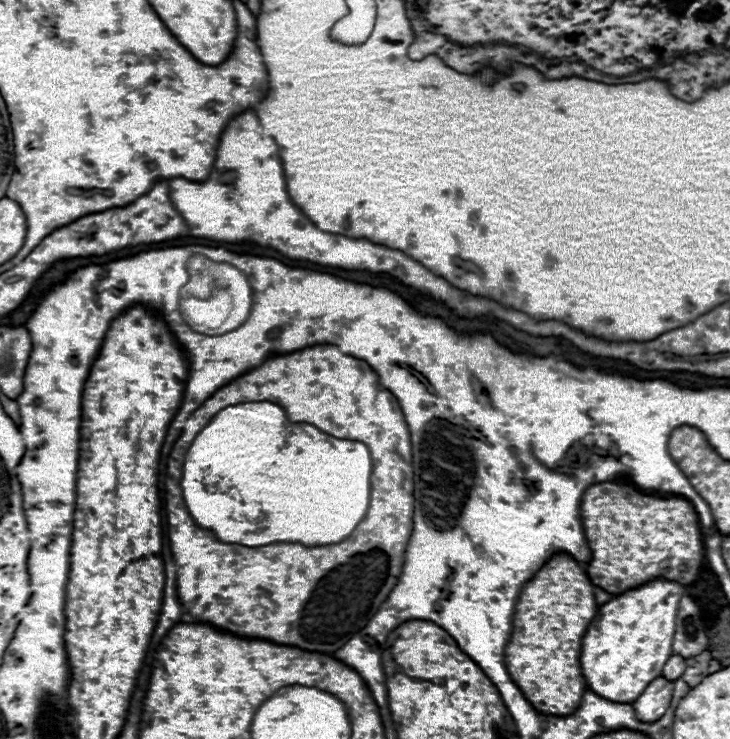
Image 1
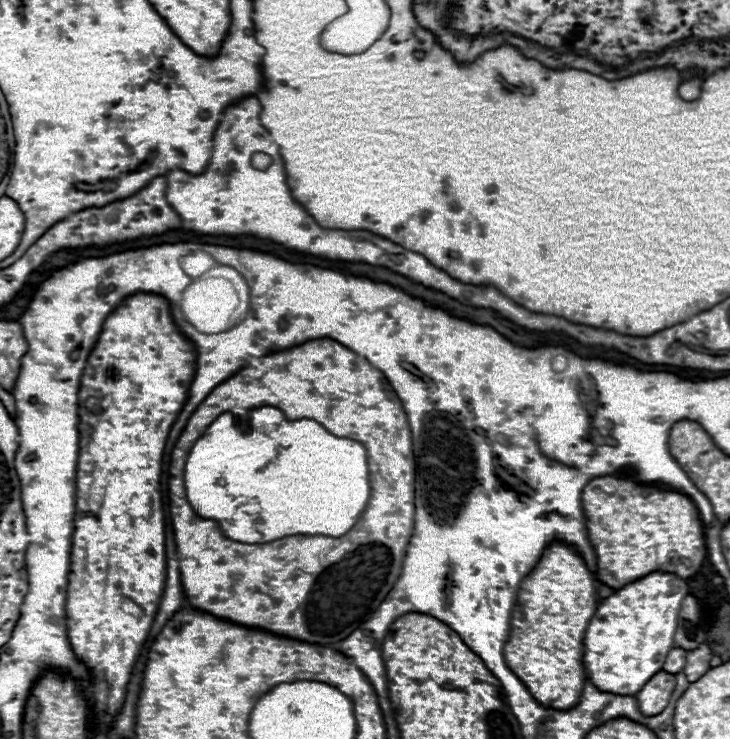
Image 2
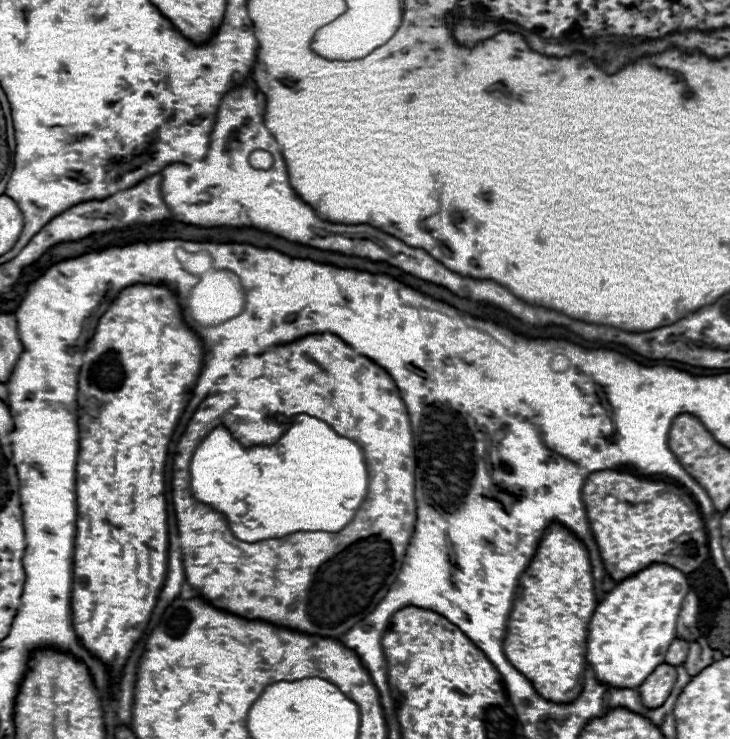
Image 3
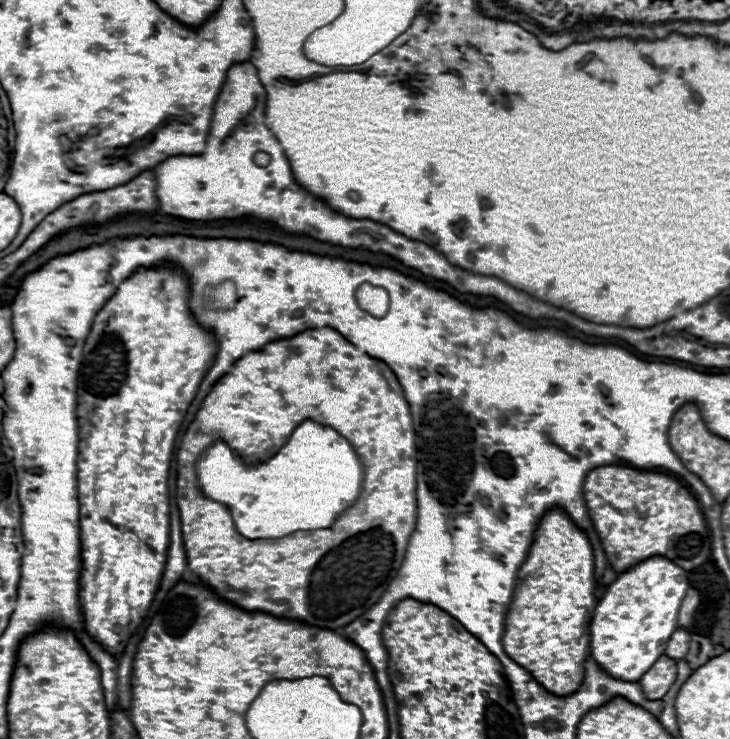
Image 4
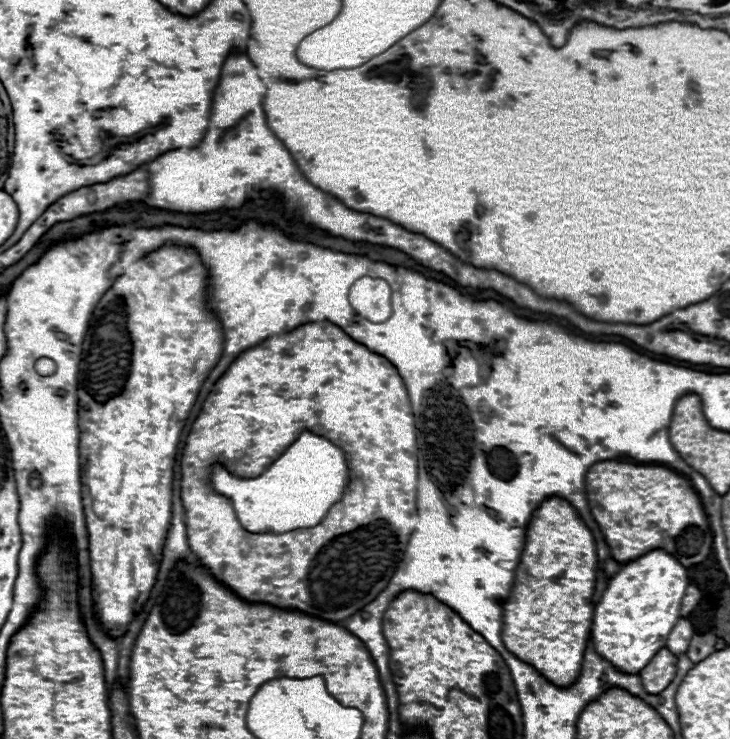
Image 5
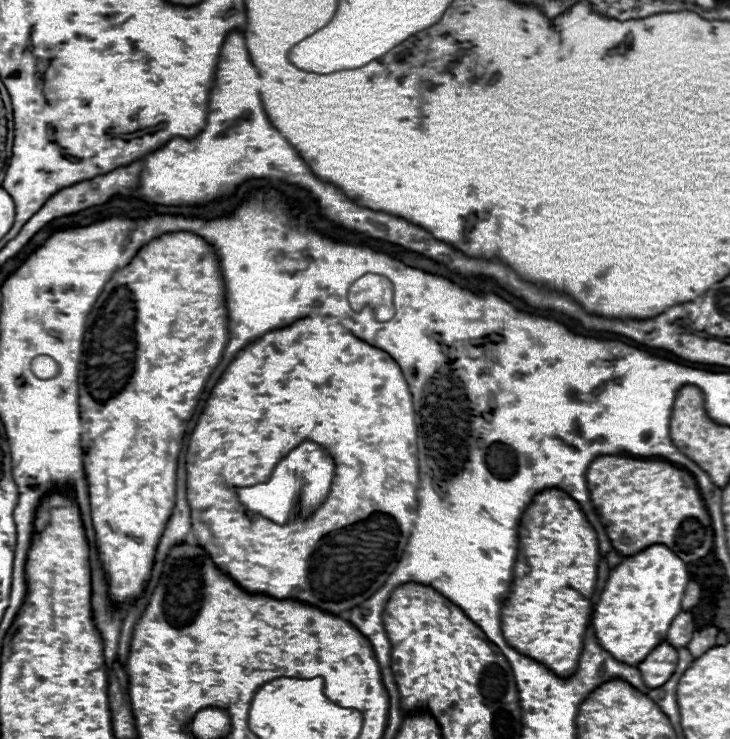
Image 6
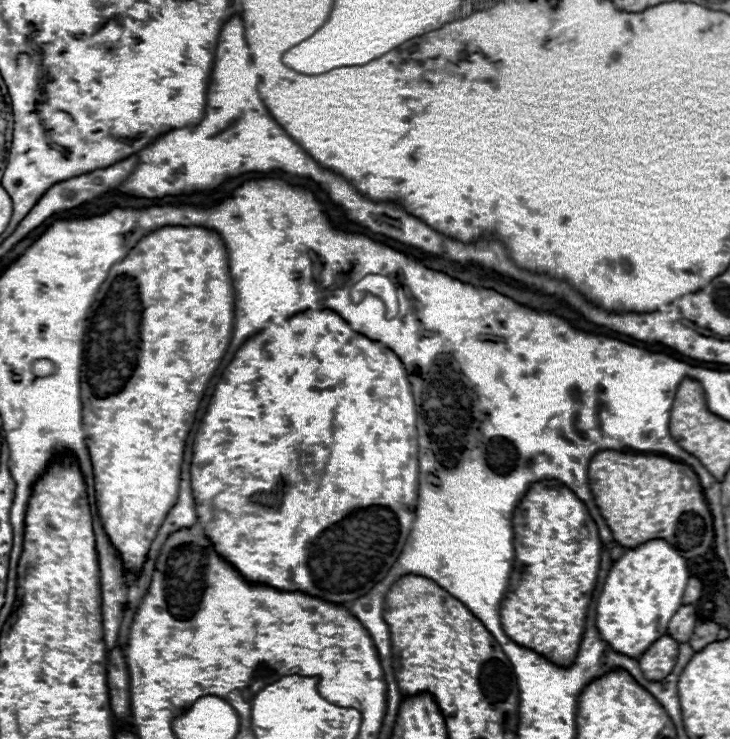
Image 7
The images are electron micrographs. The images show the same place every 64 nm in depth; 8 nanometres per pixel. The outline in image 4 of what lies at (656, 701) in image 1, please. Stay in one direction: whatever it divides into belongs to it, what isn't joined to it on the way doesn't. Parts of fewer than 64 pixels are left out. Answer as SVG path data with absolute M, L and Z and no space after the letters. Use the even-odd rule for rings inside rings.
M666 654L652 664L652 668L640 678L640 686L650 700L660 700L676 680L676 660Z

